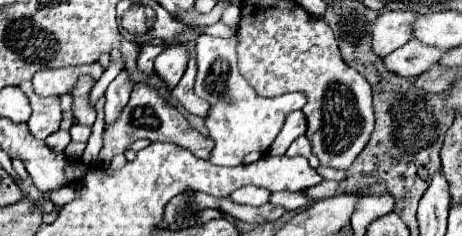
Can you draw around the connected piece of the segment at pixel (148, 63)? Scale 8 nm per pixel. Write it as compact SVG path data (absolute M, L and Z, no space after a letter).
M142 45L140 53L138 53L138 61L136 61L138 71L142 71L144 75L152 75L152 71L154 71L154 59L164 49L166 49L166 45Z

